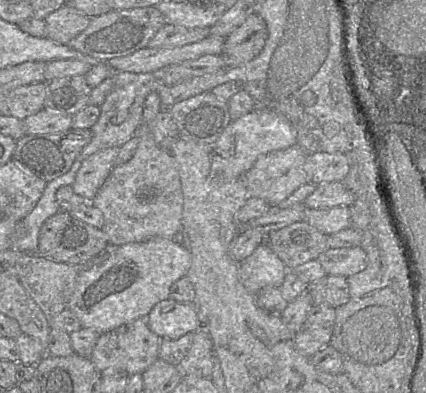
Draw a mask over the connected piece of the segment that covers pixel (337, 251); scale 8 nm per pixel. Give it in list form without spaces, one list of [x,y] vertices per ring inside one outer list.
[[[360,246],[328,248],[318,258],[327,275],[352,276],[367,266],[365,251]]]

